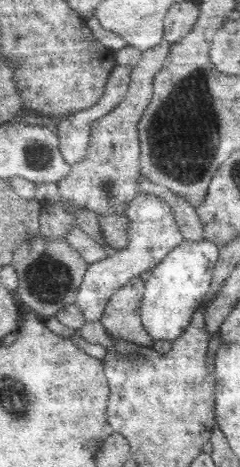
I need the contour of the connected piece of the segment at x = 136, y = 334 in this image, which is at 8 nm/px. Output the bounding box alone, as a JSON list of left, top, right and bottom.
[99,275,154,347]

